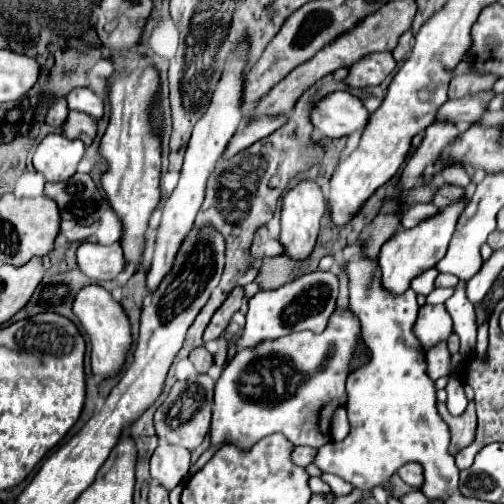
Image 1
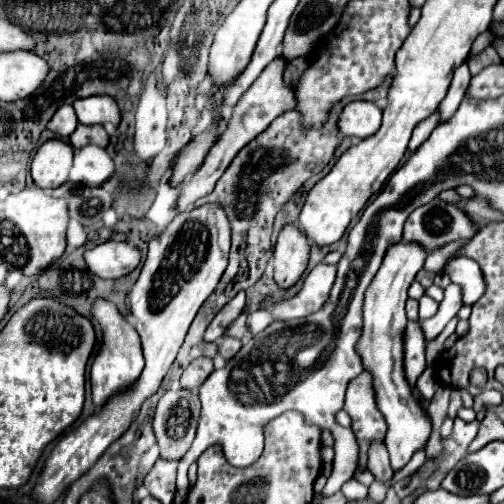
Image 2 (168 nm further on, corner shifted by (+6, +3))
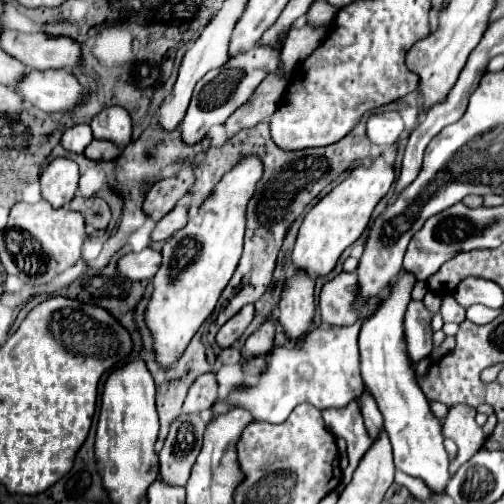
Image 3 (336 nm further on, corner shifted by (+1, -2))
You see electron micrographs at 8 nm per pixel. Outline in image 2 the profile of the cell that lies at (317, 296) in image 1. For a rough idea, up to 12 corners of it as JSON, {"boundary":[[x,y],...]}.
{"boundary":[[318,264],[298,296],[268,298],[278,320],[304,318],[322,308],[336,266]]}

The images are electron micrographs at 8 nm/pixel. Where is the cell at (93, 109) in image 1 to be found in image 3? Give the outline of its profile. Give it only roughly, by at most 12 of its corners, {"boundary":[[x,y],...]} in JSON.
{"boundary":[[119,105],[91,121],[95,139],[131,141],[131,117]]}

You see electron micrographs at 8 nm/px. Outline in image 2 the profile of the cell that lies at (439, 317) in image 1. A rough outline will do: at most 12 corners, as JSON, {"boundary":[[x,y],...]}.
{"boundary":[[422,296],[420,320],[434,316],[438,310],[438,302],[430,296]]}

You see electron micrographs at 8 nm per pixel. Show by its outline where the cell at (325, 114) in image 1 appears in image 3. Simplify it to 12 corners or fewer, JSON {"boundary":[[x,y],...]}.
{"boundary":[[397,111],[373,113],[367,137],[375,145],[397,143],[403,121]]}

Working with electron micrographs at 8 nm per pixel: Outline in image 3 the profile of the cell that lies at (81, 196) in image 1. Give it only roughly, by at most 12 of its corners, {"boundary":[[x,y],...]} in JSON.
{"boundary":[[73,197],[87,229],[107,229],[109,205],[99,197]]}

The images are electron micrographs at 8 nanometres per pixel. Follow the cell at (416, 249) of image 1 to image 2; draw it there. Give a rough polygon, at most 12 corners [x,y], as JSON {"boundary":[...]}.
{"boundary":[[388,248],[356,352],[372,376],[394,470],[432,420],[404,374],[404,304],[426,250]]}

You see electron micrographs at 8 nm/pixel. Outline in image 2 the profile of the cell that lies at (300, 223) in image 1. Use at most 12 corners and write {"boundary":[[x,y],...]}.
{"boundary":[[294,224],[278,236],[274,282],[292,288],[306,272],[310,244]]}

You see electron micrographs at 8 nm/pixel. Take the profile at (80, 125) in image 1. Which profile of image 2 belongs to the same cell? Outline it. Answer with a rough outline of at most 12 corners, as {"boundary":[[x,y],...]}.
{"boundary":[[82,126],[70,136],[74,148],[106,148],[110,136],[102,126]]}

